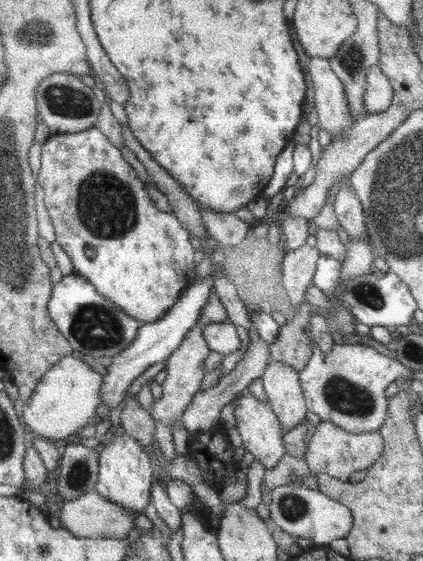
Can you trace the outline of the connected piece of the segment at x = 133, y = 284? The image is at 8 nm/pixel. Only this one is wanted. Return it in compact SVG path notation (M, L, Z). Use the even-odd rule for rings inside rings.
M95 126L82 132L51 135L41 146L41 169L37 182L45 192L45 206L52 219L56 236L55 241L60 244L60 247L71 258L75 272L78 272L91 285L94 285L101 295L104 295L116 306L119 306L121 311L124 311L128 316L140 322L140 325L151 323L162 318L168 312L168 309L178 300L182 289L186 288L194 280L197 265L194 262L195 249L190 244L189 232L179 223L179 220L172 213L162 212L155 207L151 196L146 190L145 184L138 178L132 166L124 161L120 149L116 148L104 136L104 133Z

